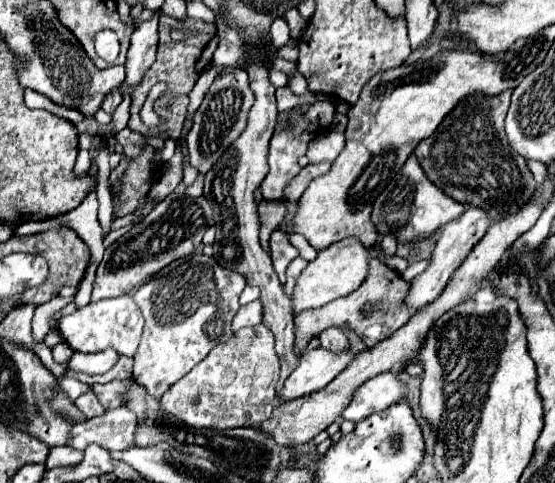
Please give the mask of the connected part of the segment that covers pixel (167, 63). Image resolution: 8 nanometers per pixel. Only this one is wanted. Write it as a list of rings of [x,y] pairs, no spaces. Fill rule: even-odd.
[[[160,16],[160,42],[158,42],[158,56],[156,56],[156,62],[152,64],[152,68],[144,74],[144,82],[140,82],[136,86],[136,92],[132,94],[132,106],[130,106],[130,122],[128,122],[128,128],[134,130],[134,132],[140,132],[140,134],[146,134],[146,136],[152,136],[152,134],[160,134],[160,132],[166,132],[170,138],[180,138],[180,132],[182,132],[182,124],[184,124],[184,118],[186,118],[186,110],[188,110],[188,104],[190,104],[190,98],[188,94],[192,92],[200,72],[196,68],[196,60],[202,56],[204,48],[208,46],[208,54],[216,48],[216,26],[212,24],[204,24],[200,20],[192,20],[192,18],[186,18],[186,20],[174,20],[174,18],[168,18],[168,16]],[[174,28],[182,28],[182,30],[196,30],[198,34],[194,38],[186,38],[182,42],[174,42],[170,38],[170,32]],[[156,82],[166,82],[168,84],[168,94],[174,96],[174,102],[170,106],[168,112],[164,112],[164,118],[168,118],[162,126],[144,126],[142,120],[140,120],[140,108],[142,104],[146,102],[148,98],[148,92],[150,88],[156,84]]]

